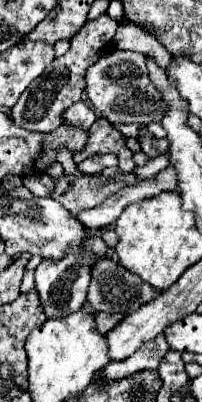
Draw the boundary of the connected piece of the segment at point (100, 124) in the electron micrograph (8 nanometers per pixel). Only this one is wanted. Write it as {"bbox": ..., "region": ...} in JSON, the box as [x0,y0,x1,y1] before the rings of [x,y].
{"bbox":[74,117,136,173],"region":[[[98,117],[88,131],[90,131],[90,139],[88,139],[86,147],[82,149],[82,153],[74,155],[76,163],[90,157],[92,153],[116,153],[120,159],[118,169],[122,173],[134,171],[136,165],[132,161],[132,151],[126,147],[126,137],[110,121]]]}

